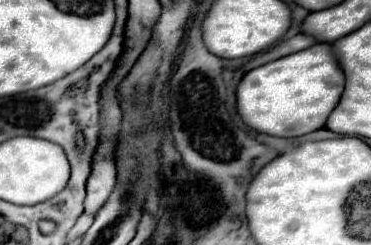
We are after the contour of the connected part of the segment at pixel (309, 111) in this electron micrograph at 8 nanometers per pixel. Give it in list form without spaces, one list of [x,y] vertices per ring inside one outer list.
[[[328,42],[272,60],[244,74],[238,84],[238,112],[246,124],[272,136],[304,136],[326,126],[326,118],[340,102],[346,76]]]

